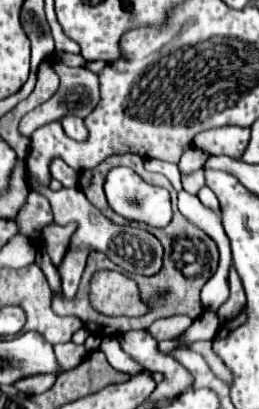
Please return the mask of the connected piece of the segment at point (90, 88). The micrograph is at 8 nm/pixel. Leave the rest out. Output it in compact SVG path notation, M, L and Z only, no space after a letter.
M54 62L52 68L54 68L54 72L58 72L60 86L58 86L56 94L48 102L44 102L42 106L34 108L32 112L28 112L20 120L20 126L18 128L23 136L31 136L36 128L40 128L42 124L60 120L60 116L80 116L80 118L86 118L96 108L96 104L100 100L98 76L94 72L90 72L88 68L70 68L70 66L64 66L64 64L58 64L58 62Z

